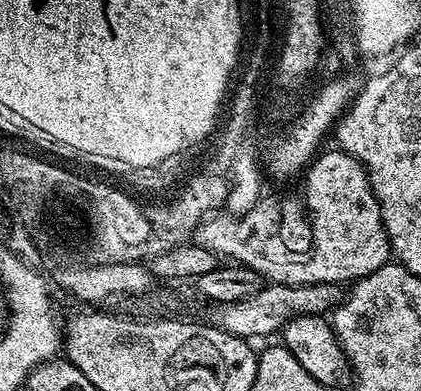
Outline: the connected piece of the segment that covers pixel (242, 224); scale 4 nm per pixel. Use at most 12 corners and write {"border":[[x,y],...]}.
{"border":[[321,152],[308,180],[310,257],[268,257],[272,213],[221,211],[195,244],[284,286],[360,278],[389,264],[364,164]]}

